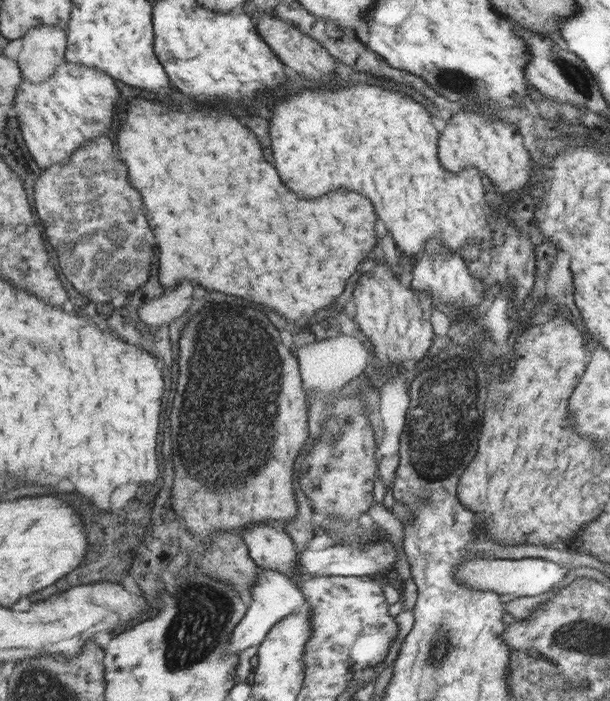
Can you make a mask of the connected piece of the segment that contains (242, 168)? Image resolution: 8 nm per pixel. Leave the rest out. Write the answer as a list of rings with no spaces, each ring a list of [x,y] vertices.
[[[136,98],[129,102],[126,118],[121,120],[120,130],[120,146],[124,152],[126,162],[130,164],[130,178],[134,178],[134,186],[138,186],[138,190],[142,190],[144,198],[146,198],[146,214],[150,214],[150,222],[154,222],[154,232],[160,240],[160,248],[162,248],[162,280],[166,284],[163,286],[178,286],[178,282],[182,278],[192,278],[192,280],[200,280],[200,284],[204,284],[206,288],[224,292],[224,294],[234,294],[246,300],[254,300],[258,304],[264,304],[268,308],[274,308],[278,314],[282,314],[286,320],[298,320],[298,318],[308,318],[312,316],[316,310],[332,304],[342,290],[346,288],[348,278],[356,272],[360,260],[372,250],[372,246],[376,244],[376,236],[374,236],[374,208],[372,202],[352,190],[334,190],[324,194],[322,198],[300,198],[298,194],[294,194],[292,190],[288,190],[276,168],[262,156],[262,146],[258,142],[258,138],[244,126],[238,122],[238,118],[234,118],[228,110],[224,108],[202,108],[196,110],[192,114],[186,114],[182,110],[172,110],[172,104],[162,102],[162,100],[146,100],[146,98]]]

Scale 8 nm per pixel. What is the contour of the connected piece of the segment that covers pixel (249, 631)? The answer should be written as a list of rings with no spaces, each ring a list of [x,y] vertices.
[[[262,567],[257,572],[257,580],[255,580],[253,588],[250,588],[247,599],[250,614],[246,614],[246,622],[242,622],[242,626],[238,626],[238,634],[234,634],[234,646],[228,646],[222,653],[240,654],[252,646],[260,646],[274,625],[286,616],[307,606],[306,597],[302,593],[302,589],[298,587],[298,583],[293,580],[293,576]]]

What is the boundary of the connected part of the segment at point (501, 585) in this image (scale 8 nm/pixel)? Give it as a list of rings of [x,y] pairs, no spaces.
[[[524,558],[522,560],[495,560],[483,559],[461,563],[457,570],[457,581],[484,591],[496,593],[516,599],[518,597],[531,597],[540,595],[558,587],[566,574],[573,569],[568,569],[544,558]]]

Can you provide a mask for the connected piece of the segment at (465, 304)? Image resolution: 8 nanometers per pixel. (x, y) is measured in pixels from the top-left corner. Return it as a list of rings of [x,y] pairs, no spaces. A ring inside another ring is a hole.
[[[432,239],[426,245],[426,252],[420,253],[416,260],[410,285],[418,291],[430,291],[430,295],[434,295],[434,301],[443,302],[445,305],[452,304],[460,310],[464,308],[471,310],[473,306],[480,304],[482,292],[486,290],[486,286],[482,284],[482,279],[474,277],[472,270],[466,265],[465,258],[460,252],[450,251],[450,247],[446,246],[446,243],[442,240]]]

